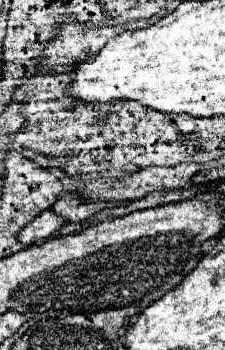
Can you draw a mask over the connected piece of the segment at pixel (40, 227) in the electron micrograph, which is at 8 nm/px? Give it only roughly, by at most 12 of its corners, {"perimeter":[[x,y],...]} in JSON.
{"perimeter":[[52,209],[40,213],[18,235],[22,245],[58,235],[66,219]]}

